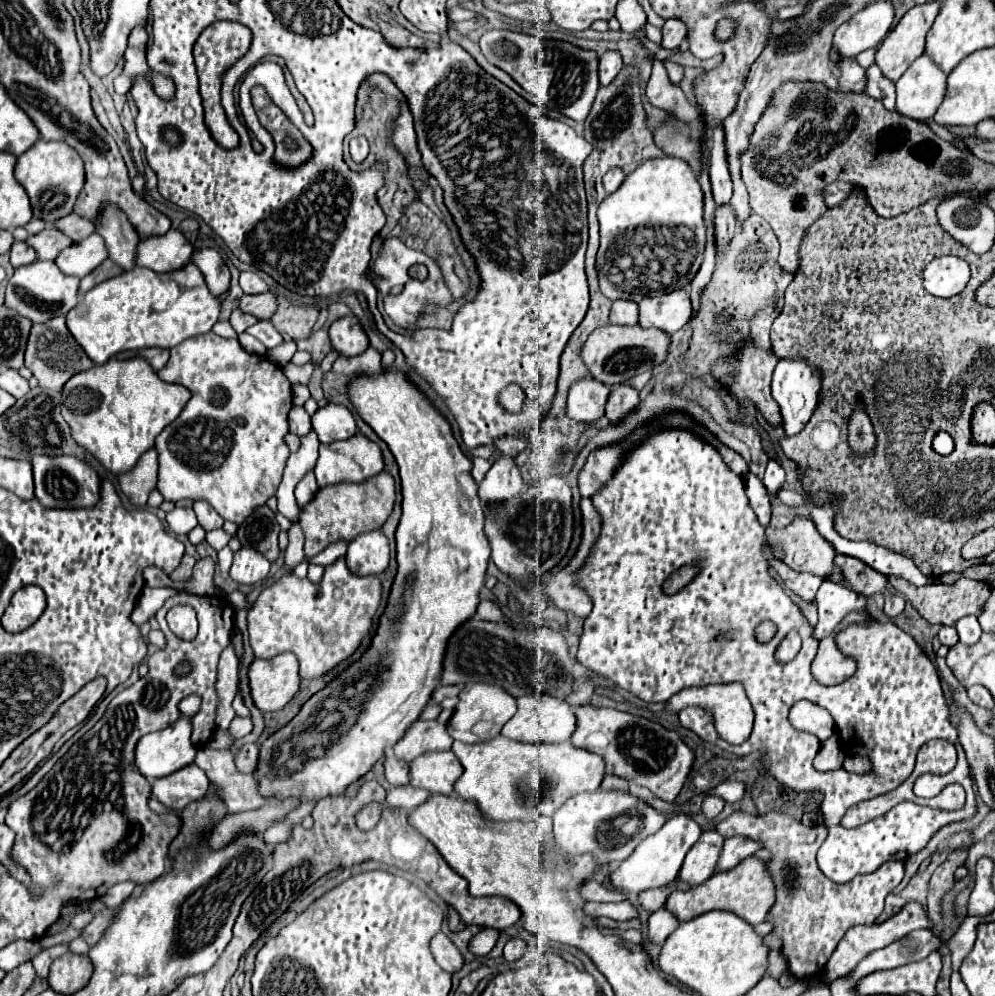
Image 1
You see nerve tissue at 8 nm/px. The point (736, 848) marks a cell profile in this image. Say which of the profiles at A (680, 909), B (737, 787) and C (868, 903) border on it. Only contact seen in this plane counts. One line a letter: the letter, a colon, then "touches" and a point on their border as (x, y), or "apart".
A: touches (735, 866)
B: apart
C: touches (748, 837)

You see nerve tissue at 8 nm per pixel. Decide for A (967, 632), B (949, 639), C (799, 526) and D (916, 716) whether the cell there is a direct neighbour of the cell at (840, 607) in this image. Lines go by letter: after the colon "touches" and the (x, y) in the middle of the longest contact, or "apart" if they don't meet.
A: apart
B: apart
C: touches (833, 581)
D: touches (812, 636)

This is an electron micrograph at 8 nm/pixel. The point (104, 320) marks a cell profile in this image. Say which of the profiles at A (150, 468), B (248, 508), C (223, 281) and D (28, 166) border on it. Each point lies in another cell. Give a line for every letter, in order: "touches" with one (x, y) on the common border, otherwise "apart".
A: apart
B: touches (190, 338)
C: touches (204, 278)
D: apart

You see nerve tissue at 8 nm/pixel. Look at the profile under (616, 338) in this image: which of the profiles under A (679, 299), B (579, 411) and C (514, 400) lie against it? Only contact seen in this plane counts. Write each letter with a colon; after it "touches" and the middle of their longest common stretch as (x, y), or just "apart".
A: touches (655, 328)
B: touches (602, 382)
C: apart

